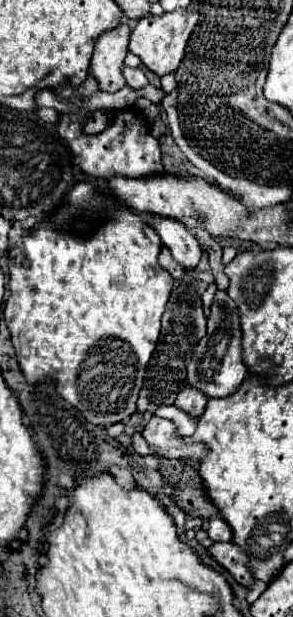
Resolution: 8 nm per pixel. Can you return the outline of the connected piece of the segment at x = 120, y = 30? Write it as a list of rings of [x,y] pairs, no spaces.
[[[121,24],[97,38],[95,54],[91,58],[91,72],[97,82],[101,82],[99,88],[105,92],[117,92],[125,88],[123,60],[127,56],[129,34],[129,24]]]

